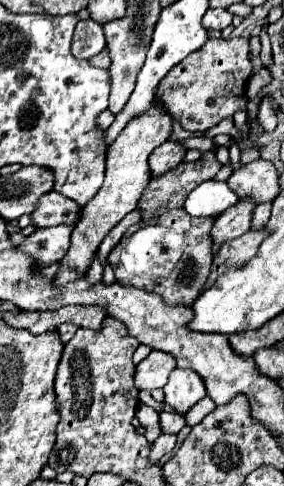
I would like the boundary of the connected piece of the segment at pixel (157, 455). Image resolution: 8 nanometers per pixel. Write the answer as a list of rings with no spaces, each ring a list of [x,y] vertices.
[[[160,434],[160,438],[152,444],[152,460],[160,460],[166,452],[172,452],[176,446],[176,434]]]

